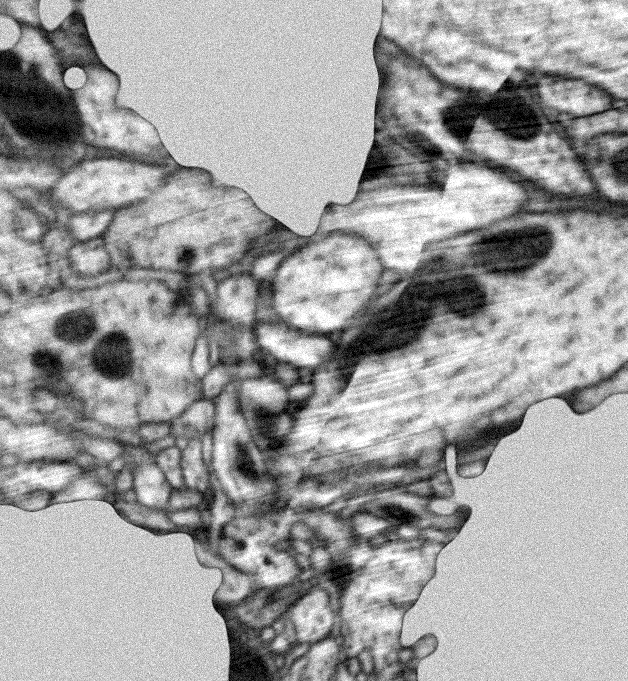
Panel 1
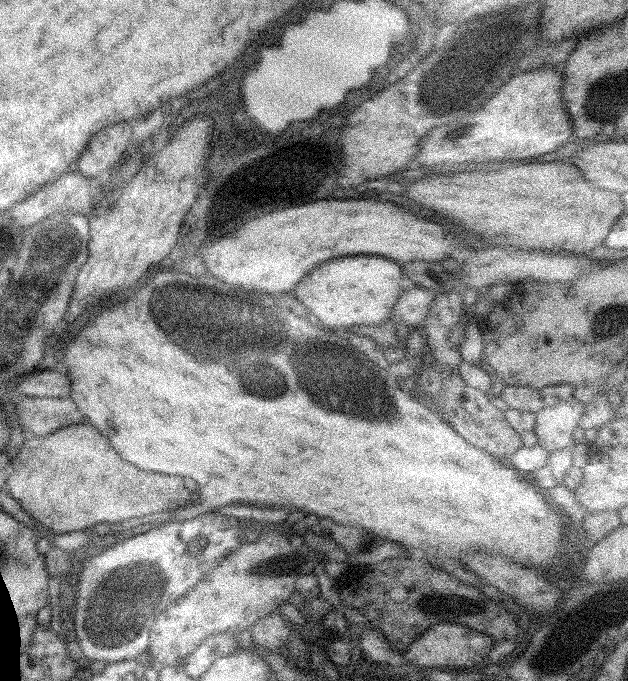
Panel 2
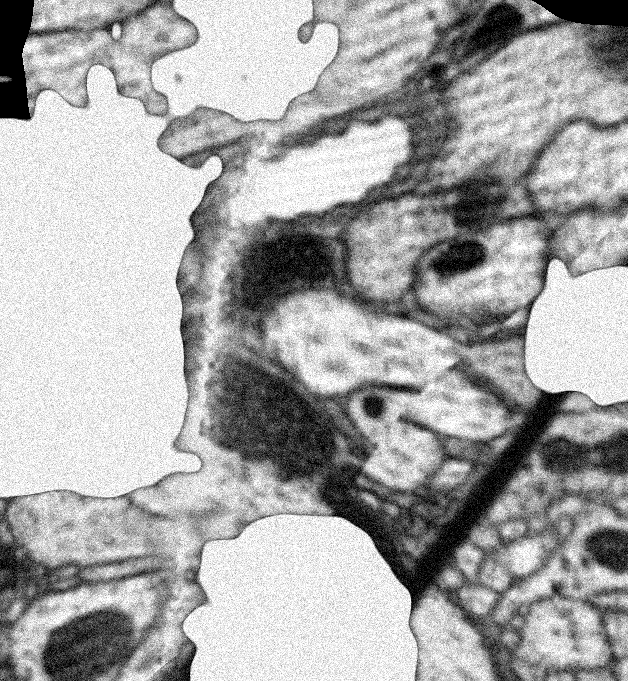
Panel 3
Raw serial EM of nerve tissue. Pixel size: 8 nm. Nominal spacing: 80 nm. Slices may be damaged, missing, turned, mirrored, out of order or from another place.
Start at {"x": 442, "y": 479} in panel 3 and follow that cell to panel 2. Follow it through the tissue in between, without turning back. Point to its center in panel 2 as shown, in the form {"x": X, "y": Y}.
{"x": 409, "y": 312}

